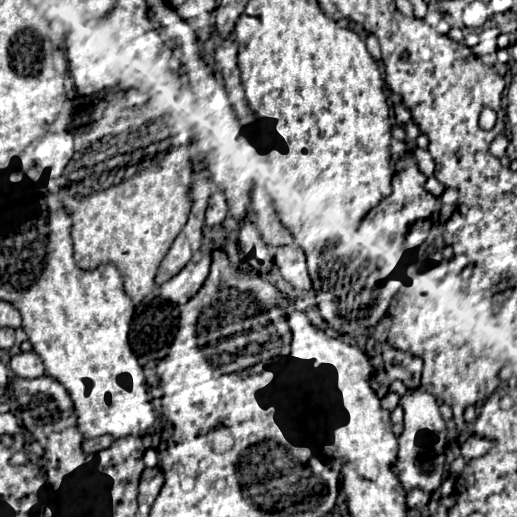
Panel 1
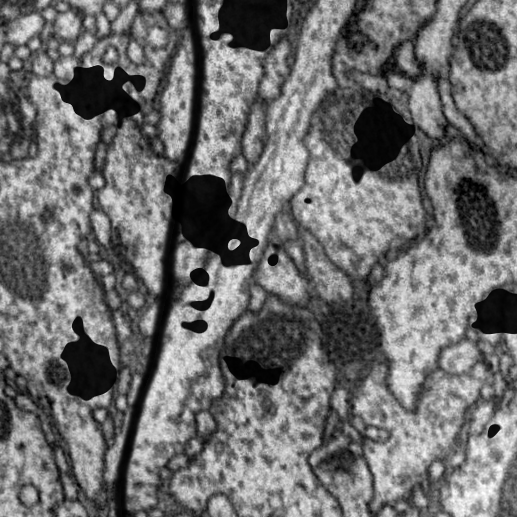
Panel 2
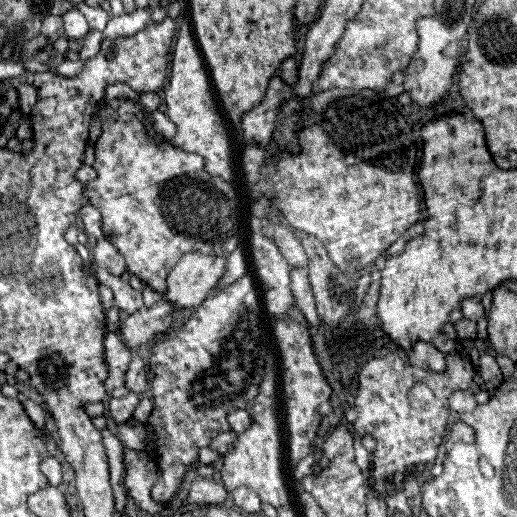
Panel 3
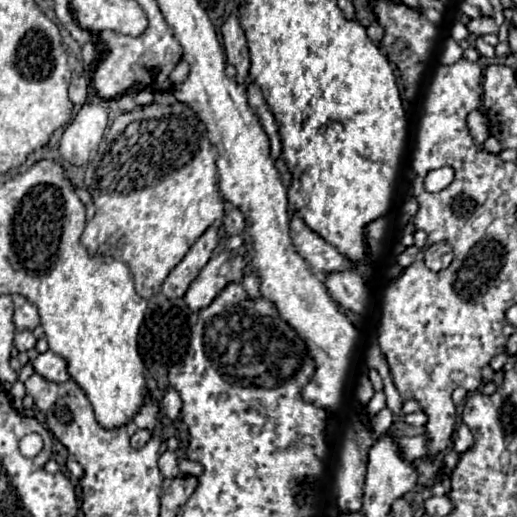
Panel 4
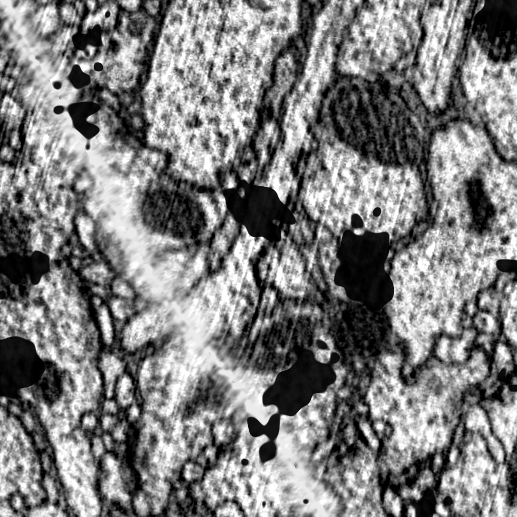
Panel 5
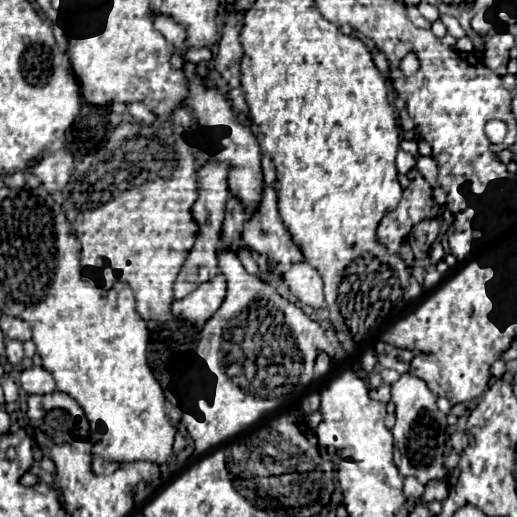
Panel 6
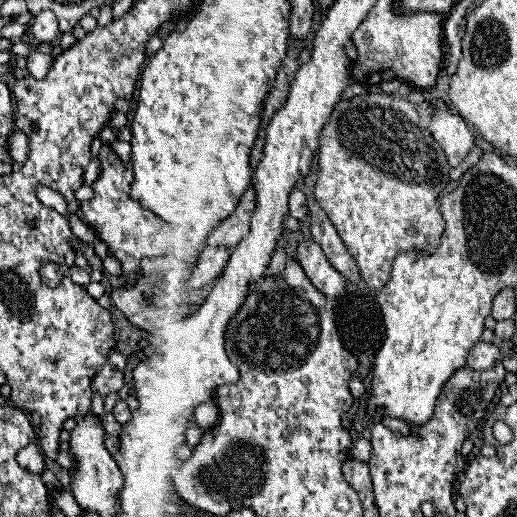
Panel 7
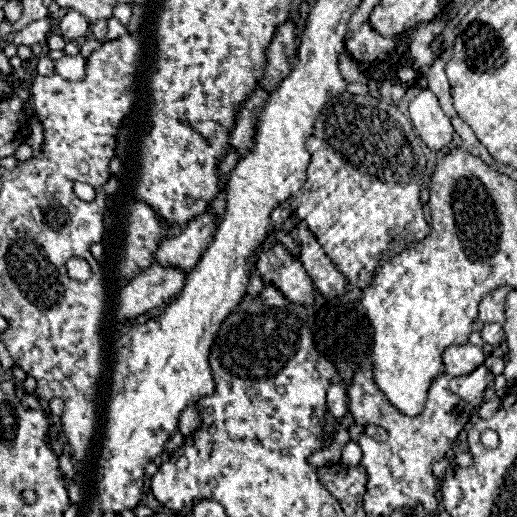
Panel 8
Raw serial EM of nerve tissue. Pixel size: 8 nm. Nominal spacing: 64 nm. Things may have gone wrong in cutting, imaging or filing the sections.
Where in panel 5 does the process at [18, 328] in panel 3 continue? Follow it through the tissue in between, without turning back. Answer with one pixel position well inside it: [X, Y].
[32, 317]

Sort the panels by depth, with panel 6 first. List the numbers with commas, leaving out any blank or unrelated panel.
6, 1, 7, 4, 8, 2, 5, 3

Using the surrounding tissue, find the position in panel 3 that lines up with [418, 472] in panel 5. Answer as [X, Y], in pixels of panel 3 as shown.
[405, 485]

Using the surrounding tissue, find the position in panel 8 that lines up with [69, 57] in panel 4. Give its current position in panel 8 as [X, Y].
[445, 51]

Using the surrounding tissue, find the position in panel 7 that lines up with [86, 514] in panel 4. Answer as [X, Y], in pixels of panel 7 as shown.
[447, 498]

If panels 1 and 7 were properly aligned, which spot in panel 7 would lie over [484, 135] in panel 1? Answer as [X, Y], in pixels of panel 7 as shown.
[36, 142]

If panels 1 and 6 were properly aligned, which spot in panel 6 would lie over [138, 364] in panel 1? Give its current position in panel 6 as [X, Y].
[155, 382]

